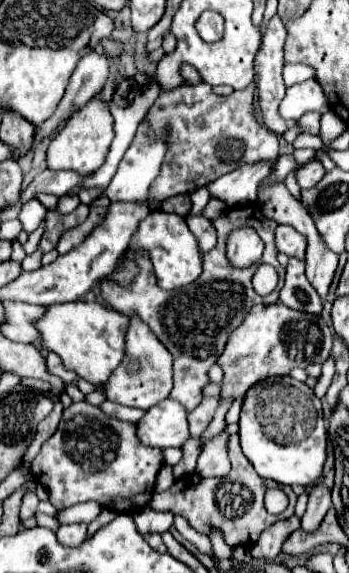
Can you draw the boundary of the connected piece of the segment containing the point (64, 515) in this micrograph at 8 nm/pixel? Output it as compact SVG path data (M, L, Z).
M87 501L87 503L79 503L71 509L63 509L57 515L59 523L91 523L99 513L101 513L101 505L95 501Z

